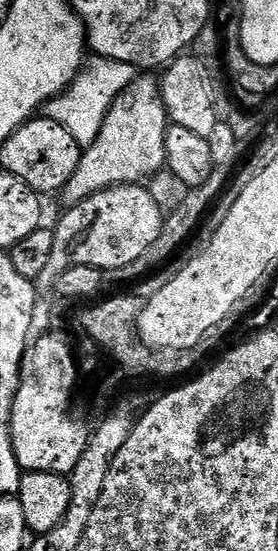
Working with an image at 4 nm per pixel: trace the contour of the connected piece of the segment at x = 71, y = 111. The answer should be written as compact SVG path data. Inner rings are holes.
M116 59L96 60L91 62L90 65L88 62L78 72L76 79L66 87L64 93L61 93L57 97L52 97L43 106L44 116L55 119L55 123L63 123L63 127L67 127L67 131L71 131L71 135L75 135L75 143L79 143L83 147L95 143L95 135L99 135L99 131L103 127L103 121L107 119L107 111L111 107L111 103L115 103L117 96L139 76L138 70L134 66L122 61Z

